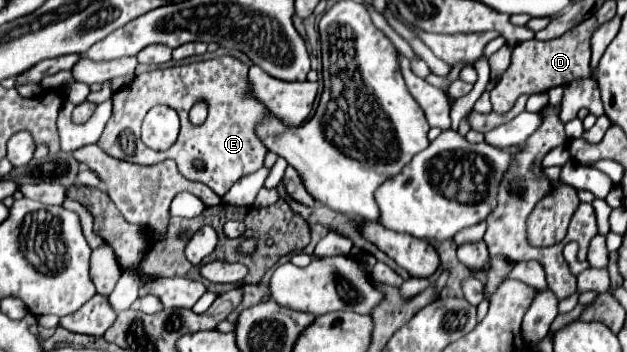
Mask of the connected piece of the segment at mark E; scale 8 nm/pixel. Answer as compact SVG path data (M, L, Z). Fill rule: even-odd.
M224 55L220 59L196 61L188 65L154 69L136 75L128 87L112 95L114 109L102 137L98 139L100 149L104 149L108 155L116 159L124 159L138 165L154 165L164 159L174 159L178 171L186 179L206 183L218 197L224 197L224 193L240 177L264 167L264 157L268 153L266 145L256 135L254 127L270 113L270 109L252 95L248 69L250 67L240 59ZM198 99L208 101L208 119L202 125L192 125L188 119L188 111ZM154 105L174 107L182 123L178 141L168 151L160 153L148 149L140 139L142 119ZM196 161L202 161L204 169L194 167Z

